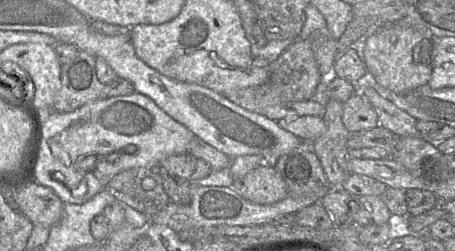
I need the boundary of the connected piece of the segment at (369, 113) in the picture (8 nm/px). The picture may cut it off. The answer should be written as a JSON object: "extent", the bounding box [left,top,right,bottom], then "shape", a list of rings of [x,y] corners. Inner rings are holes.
{"extent":[342,86,378,132],"shape":[[[356,86],[355,94],[343,104],[342,120],[345,128],[351,132],[359,132],[377,127],[378,116],[371,103],[358,91]]]}

